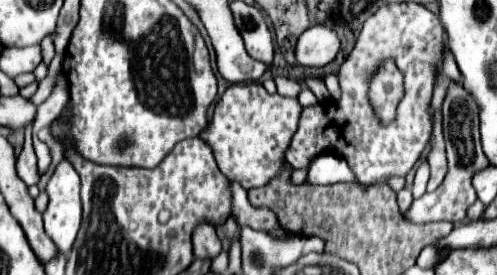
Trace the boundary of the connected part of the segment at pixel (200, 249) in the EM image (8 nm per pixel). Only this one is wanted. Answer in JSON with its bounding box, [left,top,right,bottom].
[192,223,220,259]

